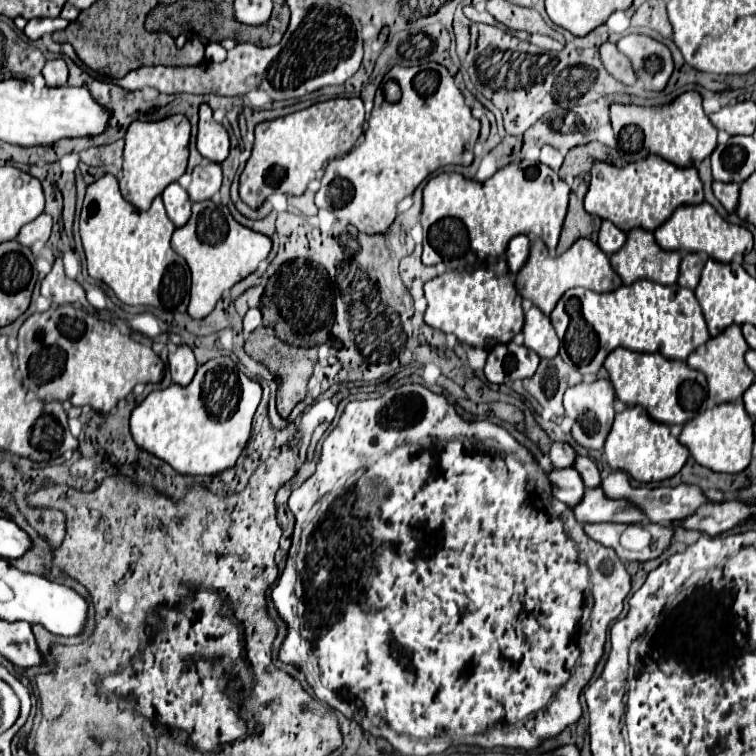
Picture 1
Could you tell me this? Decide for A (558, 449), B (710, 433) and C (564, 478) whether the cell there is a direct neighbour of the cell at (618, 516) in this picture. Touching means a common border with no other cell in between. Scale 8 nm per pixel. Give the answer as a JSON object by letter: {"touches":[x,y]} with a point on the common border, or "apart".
{"A":"apart","B":"apart","C":{"touches":[580,498]}}

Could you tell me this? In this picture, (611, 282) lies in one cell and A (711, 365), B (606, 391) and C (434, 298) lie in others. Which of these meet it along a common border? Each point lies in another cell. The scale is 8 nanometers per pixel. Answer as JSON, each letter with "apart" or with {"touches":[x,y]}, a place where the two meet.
{"A":"apart","B":"apart","C":{"touches":[517,290]}}

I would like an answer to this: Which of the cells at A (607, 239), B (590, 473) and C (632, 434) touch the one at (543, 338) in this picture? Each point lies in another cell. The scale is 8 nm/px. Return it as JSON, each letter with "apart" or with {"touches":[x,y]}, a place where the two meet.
{"A":"apart","B":"apart","C":"apart"}

